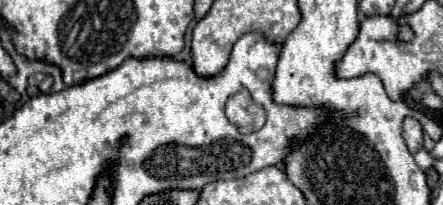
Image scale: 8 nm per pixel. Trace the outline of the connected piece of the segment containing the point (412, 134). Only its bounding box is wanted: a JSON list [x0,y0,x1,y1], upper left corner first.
[403,117,423,155]

